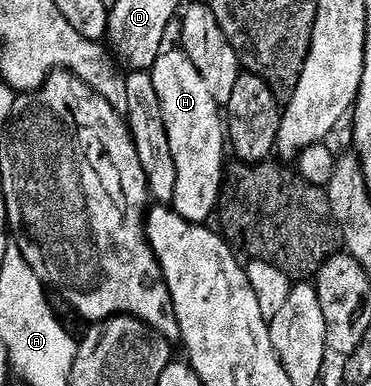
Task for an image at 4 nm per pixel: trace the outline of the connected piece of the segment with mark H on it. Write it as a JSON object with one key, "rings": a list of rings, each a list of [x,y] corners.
{"rings":[[[182,49],[162,50],[150,74],[154,93],[158,93],[158,105],[162,105],[162,121],[166,125],[166,137],[170,141],[176,170],[170,206],[186,221],[207,224],[208,218],[211,215],[213,218],[217,210],[226,174],[226,123],[222,118],[221,104],[210,97],[210,89],[206,89],[202,75],[194,69],[194,61],[190,61]]]}

